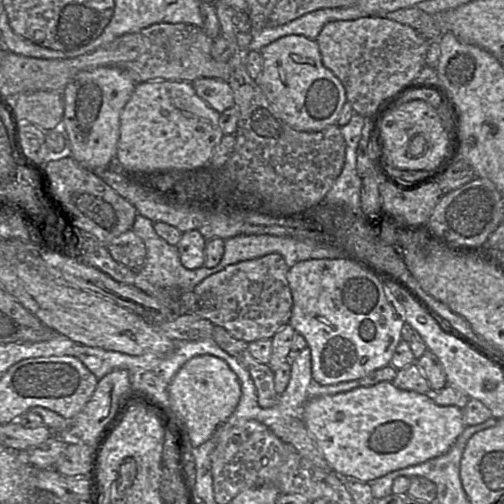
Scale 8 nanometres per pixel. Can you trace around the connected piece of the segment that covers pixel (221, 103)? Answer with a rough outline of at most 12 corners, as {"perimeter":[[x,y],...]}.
{"perimeter":[[192,82],[196,94],[219,113],[232,107],[229,82]]}

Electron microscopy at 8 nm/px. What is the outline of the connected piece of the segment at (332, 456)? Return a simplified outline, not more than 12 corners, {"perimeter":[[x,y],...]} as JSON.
{"perimeter":[[379,382],[312,398],[333,472],[367,483],[445,454],[465,428],[432,393]]}

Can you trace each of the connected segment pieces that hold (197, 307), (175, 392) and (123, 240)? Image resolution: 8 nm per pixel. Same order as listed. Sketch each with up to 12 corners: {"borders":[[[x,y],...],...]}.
{"borders":[[[241,261],[181,295],[186,313],[250,343],[288,324],[288,267]],[[213,355],[191,358],[168,386],[190,443],[206,442],[234,412],[241,385]],[[132,229],[106,248],[114,260],[135,270],[147,254]]]}

